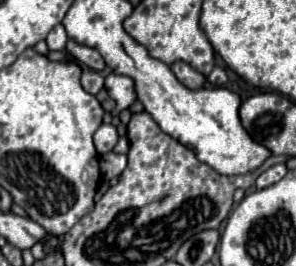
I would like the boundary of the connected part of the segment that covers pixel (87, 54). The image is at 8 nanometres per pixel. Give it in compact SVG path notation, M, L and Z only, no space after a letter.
M70 39L70 41L68 41L66 51L68 51L68 53L70 53L78 63L82 63L82 65L84 65L84 67L88 67L88 69L102 71L102 69L106 67L106 63L104 63L102 55L100 55L96 49L86 47L86 45L80 45L80 43L76 43L74 39Z

